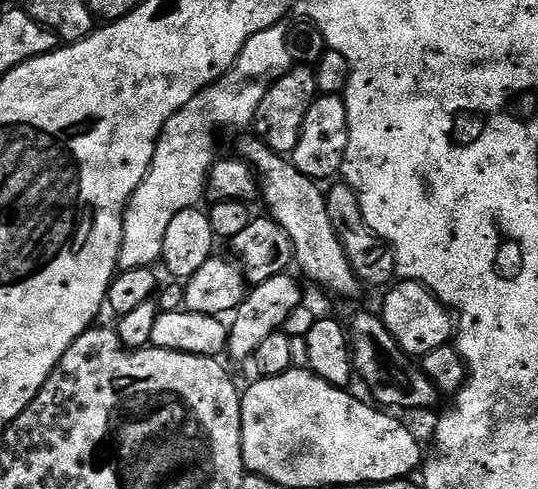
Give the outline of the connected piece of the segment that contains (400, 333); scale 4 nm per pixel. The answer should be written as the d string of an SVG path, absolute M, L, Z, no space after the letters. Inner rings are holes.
M400 279L386 289L381 319L384 326L393 334L402 352L412 358L421 358L437 346L445 346L453 336L453 316L447 305L416 280ZM388 291L388 292L387 292Z

